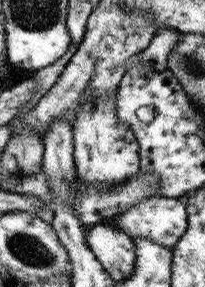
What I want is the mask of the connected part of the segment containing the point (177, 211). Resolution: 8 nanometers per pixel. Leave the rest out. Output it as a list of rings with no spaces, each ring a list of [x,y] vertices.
[[[156,196],[143,199],[134,205],[131,205],[122,213],[116,214],[114,217],[106,220],[106,225],[111,225],[120,229],[124,234],[128,235],[133,241],[136,238],[144,238],[150,242],[158,243],[158,246],[172,248],[180,237],[186,233],[188,227],[188,214],[185,208],[184,200],[166,198]]]

